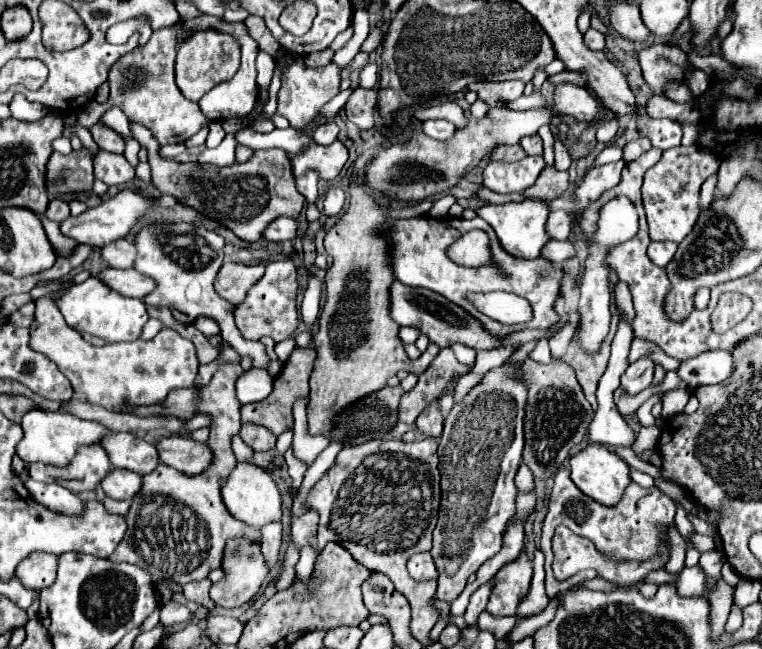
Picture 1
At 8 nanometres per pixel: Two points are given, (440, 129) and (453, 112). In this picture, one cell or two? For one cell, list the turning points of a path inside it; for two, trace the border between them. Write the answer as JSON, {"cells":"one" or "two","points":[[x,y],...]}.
{"cells":"two","points":[[423,123],[426,120],[431,119],[444,119],[454,124],[455,129],[457,129]]}

